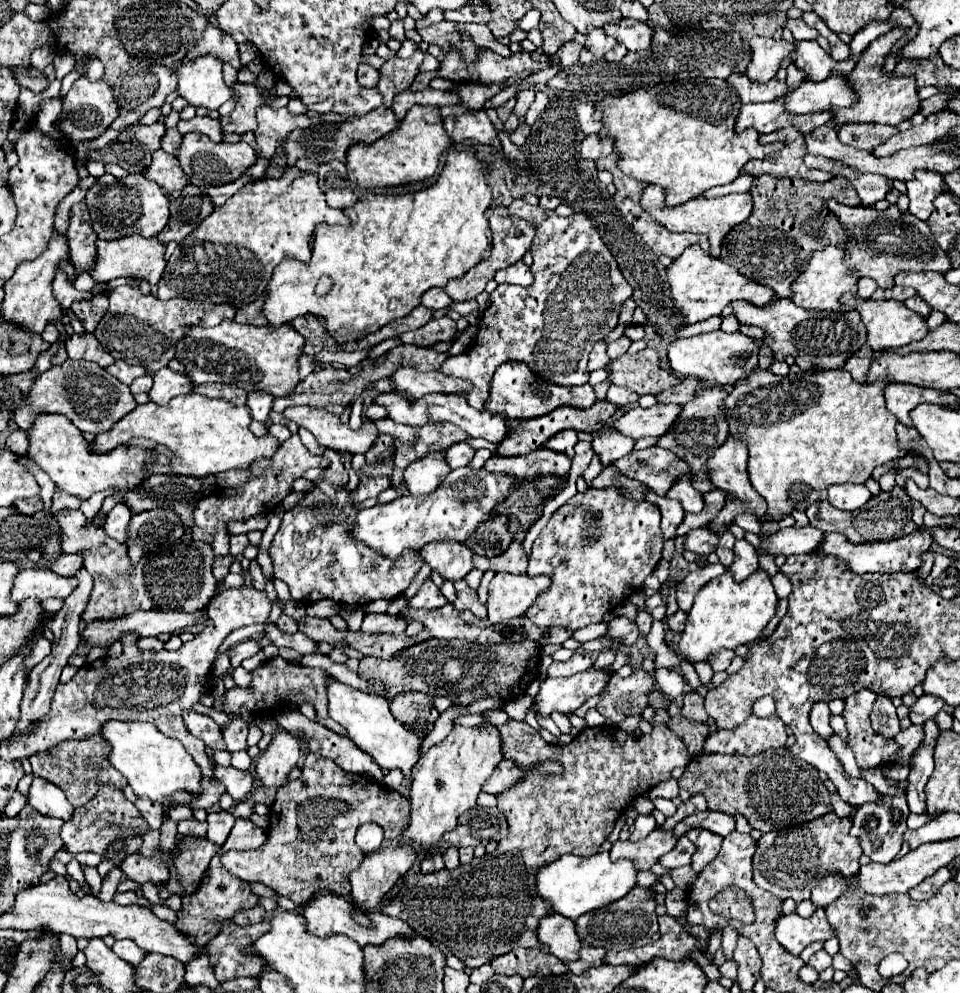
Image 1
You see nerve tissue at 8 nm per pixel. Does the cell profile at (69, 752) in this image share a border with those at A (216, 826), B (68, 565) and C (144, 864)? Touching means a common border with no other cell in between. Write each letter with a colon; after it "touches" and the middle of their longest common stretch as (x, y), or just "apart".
A: apart
B: apart
C: apart

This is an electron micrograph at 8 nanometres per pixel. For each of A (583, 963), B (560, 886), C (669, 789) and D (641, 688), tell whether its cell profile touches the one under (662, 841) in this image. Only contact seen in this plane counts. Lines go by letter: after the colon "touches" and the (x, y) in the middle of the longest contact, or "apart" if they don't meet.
A: apart
B: touches (622, 859)
C: apart
D: apart

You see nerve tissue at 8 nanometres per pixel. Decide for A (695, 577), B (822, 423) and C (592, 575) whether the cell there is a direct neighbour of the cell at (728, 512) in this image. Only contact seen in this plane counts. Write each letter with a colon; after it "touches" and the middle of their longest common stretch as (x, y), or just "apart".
A: apart
B: touches (748, 473)
C: apart

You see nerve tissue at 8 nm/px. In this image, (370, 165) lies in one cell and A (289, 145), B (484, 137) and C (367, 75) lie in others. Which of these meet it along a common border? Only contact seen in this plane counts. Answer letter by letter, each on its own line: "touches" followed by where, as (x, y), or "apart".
A: touches (371, 142)
B: touches (447, 132)
C: apart

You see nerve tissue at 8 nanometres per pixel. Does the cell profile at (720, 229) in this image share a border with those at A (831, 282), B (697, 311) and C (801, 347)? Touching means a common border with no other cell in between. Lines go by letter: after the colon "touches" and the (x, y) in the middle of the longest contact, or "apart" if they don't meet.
A: apart
B: touches (710, 255)
C: apart

